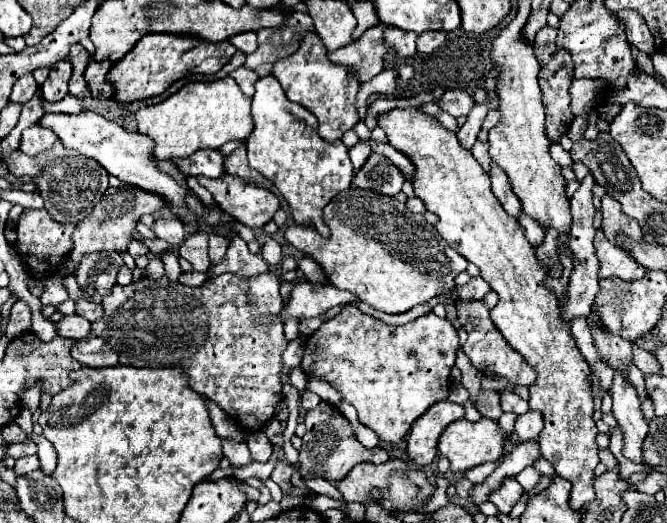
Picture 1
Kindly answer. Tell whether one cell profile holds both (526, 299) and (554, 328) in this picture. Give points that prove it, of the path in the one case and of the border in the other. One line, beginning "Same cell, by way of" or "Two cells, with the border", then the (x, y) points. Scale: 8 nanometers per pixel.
Same cell, by way of (549, 318)

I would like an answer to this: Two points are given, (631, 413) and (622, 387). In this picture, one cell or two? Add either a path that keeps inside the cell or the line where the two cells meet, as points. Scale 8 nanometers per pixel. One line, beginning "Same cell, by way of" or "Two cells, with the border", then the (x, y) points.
Same cell, by way of (624, 410)

